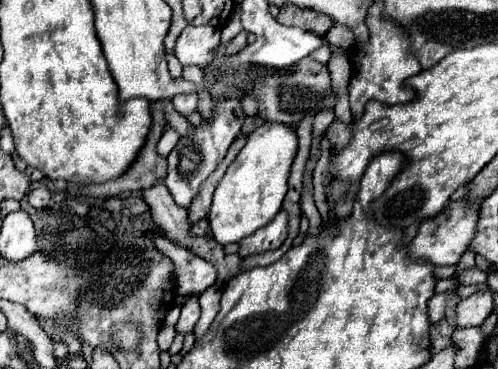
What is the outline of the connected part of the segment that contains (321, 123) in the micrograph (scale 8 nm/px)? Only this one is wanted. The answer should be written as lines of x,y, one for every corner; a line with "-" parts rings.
320,110
314,118
314,124
312,124
312,134
316,136
324,136
326,128
332,124
334,120
334,112
332,110

